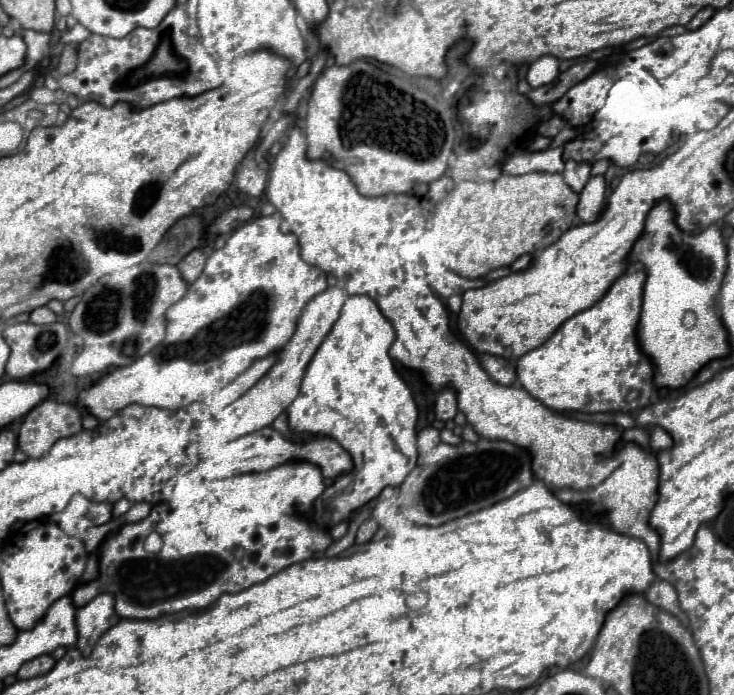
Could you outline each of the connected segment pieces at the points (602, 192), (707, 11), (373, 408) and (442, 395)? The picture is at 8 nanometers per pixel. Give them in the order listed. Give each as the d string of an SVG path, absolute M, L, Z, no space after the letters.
M592 176L588 184L584 186L584 192L580 192L578 202L578 216L582 222L592 222L598 218L606 196L606 180L604 176Z
M708 6L708 8L704 8L704 10L700 10L700 12L698 12L690 22L688 22L688 26L686 26L686 28L688 28L688 30L696 30L696 28L700 28L704 22L708 22L708 20L712 18L712 14L714 14L714 12L716 12L716 10L714 10L714 8L710 8L710 6Z
M348 296L348 300L342 306L340 318L320 344L318 352L314 354L312 362L306 368L300 394L296 400L288 406L288 424L292 432L312 432L316 436L330 436L336 442L340 442L348 452L352 452L352 458L356 460L356 472L350 472L348 476L340 476L340 480L334 480L332 486L326 488L326 492L316 500L316 514L314 522L320 528L332 528L334 524L350 518L350 514L376 498L382 488L386 486L400 486L404 478L412 472L416 466L416 422L418 422L418 408L414 404L412 392L406 386L406 382L398 376L392 358L388 356L388 350L394 342L394 328L392 324L382 316L376 302L370 296Z
M442 388L436 398L436 418L438 420L452 420L458 412L458 400L456 400L456 390L454 388Z

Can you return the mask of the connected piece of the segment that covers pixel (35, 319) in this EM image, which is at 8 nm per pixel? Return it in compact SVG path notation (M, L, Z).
M46 306L36 308L34 312L30 312L30 322L32 324L52 324L52 322L56 322L56 318L58 316L50 308L46 308Z

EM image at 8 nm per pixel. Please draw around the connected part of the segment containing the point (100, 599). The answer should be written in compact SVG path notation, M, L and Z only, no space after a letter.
M98 594L86 606L80 606L76 612L76 626L78 626L78 642L76 646L84 656L92 652L98 638L112 628L120 616L114 610L114 596L112 594Z

